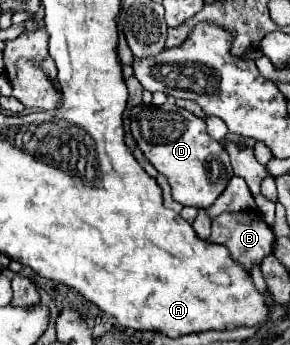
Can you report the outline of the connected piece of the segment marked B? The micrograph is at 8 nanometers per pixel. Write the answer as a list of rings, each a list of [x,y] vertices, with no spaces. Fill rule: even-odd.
[[[224,212],[220,216],[216,216],[212,220],[212,234],[208,238],[208,242],[212,244],[222,244],[228,248],[230,258],[234,262],[238,262],[240,266],[244,266],[248,272],[252,272],[252,268],[260,266],[262,260],[272,254],[274,250],[274,234],[270,230],[270,226],[262,220],[262,216],[258,212]]]

